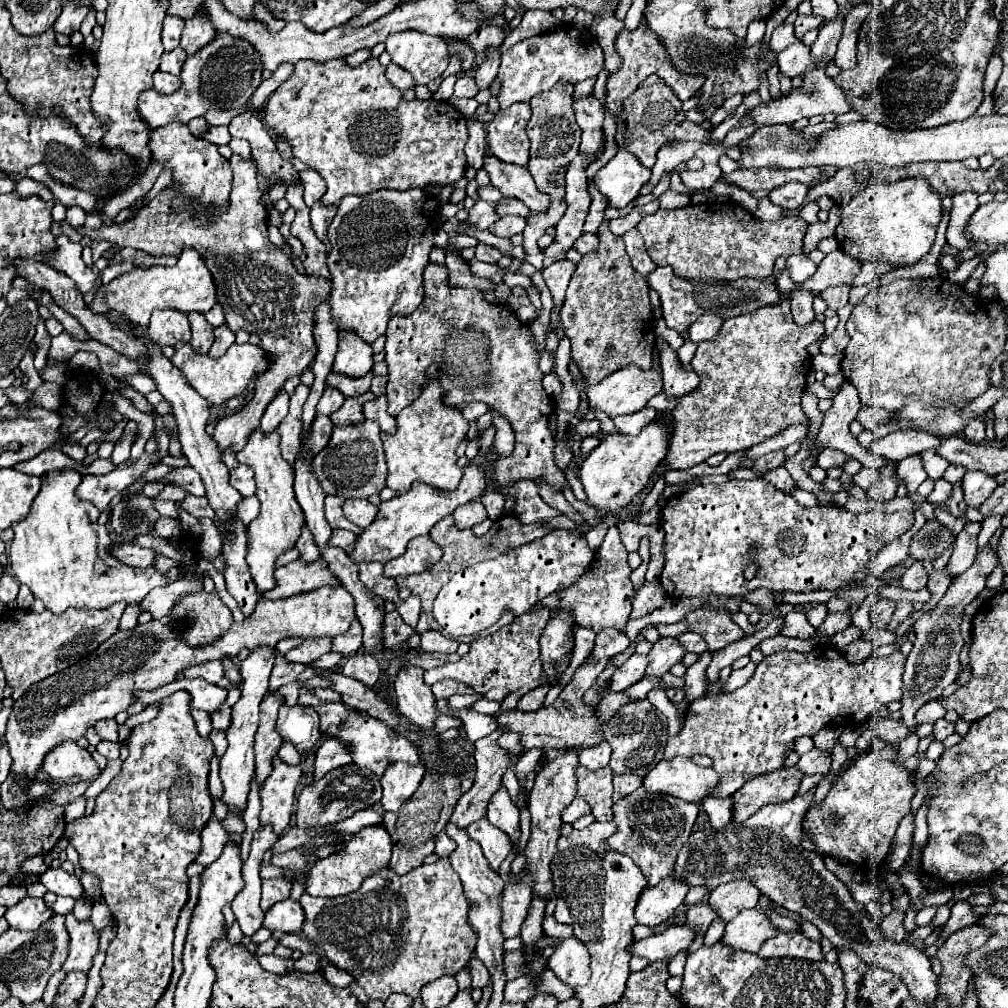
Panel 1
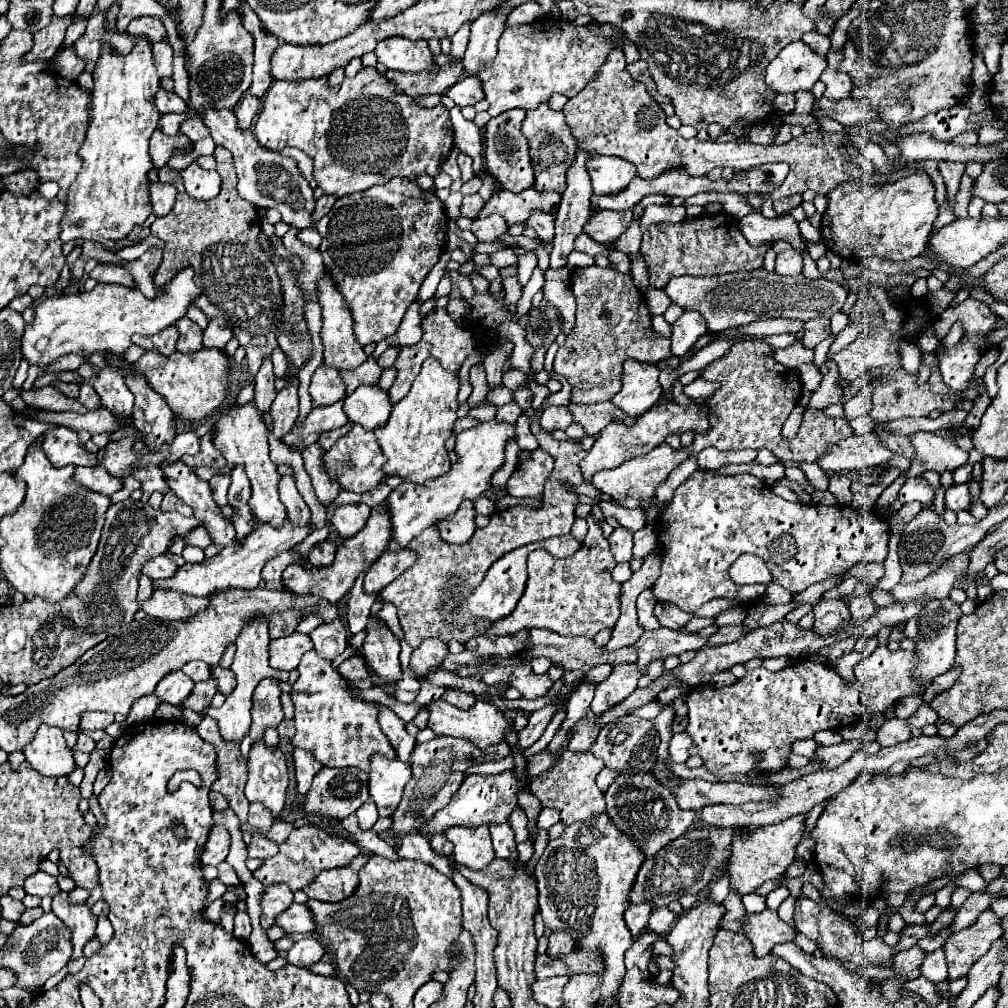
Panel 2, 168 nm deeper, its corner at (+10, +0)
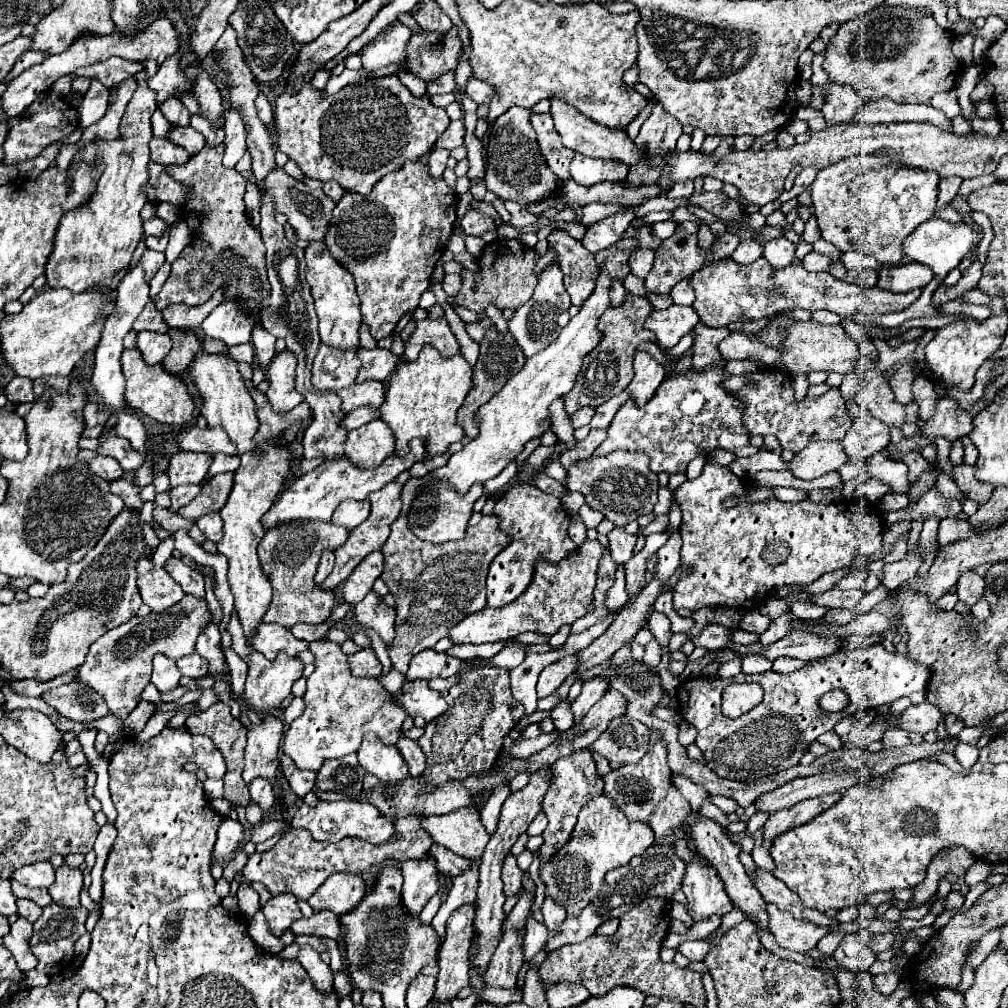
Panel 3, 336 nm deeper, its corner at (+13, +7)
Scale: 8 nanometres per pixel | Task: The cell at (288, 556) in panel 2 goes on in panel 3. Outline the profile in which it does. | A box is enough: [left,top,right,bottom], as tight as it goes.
[257,522,349,628]

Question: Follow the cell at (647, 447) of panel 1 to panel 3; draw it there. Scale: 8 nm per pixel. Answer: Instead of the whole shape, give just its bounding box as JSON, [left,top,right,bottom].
[593,364,759,472]

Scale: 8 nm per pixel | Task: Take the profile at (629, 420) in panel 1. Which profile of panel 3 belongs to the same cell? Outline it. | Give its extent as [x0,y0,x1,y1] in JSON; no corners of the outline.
[571,406,595,428]

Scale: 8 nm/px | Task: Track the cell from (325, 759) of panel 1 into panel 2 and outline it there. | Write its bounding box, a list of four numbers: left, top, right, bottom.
[292,749,322,795]

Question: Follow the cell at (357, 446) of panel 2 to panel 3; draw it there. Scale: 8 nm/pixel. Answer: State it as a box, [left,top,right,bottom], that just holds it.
[343,420,393,470]

